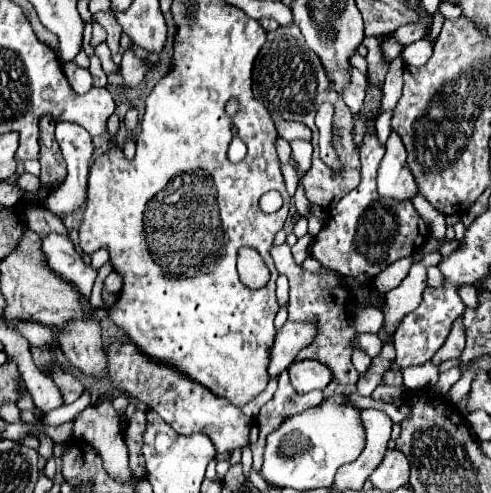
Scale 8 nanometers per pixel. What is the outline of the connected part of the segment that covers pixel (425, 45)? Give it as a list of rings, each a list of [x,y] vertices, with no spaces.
[[[419,39],[417,43],[411,43],[409,47],[403,49],[403,59],[407,65],[423,65],[429,61],[431,51],[433,51],[433,41]]]

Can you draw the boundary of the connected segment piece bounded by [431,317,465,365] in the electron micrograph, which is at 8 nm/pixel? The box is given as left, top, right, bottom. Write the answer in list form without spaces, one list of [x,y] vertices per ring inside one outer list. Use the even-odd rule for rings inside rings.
[[[459,317],[459,319],[455,319],[455,323],[451,327],[451,333],[449,333],[445,345],[433,355],[431,361],[435,365],[439,365],[439,363],[443,363],[447,359],[455,359],[455,357],[461,355],[463,347],[465,347],[465,327],[463,327],[463,319]]]

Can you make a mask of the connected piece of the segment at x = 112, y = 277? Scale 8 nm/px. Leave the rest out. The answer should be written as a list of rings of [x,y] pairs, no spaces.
[[[111,271],[105,279],[105,289],[111,293],[119,293],[121,291],[121,283],[123,283],[123,275],[117,271]]]

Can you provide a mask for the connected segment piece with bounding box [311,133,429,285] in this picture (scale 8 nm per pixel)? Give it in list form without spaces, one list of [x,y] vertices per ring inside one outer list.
[[[365,135],[359,153],[363,165],[361,183],[331,209],[331,219],[315,237],[311,255],[321,265],[343,273],[349,279],[359,281],[361,285],[367,285],[367,281],[371,281],[389,263],[401,257],[411,257],[415,249],[425,243],[425,237],[429,237],[429,227],[411,203],[389,203],[389,199],[381,199],[381,195],[377,193],[375,177],[385,155],[385,147],[377,141],[375,135]]]

